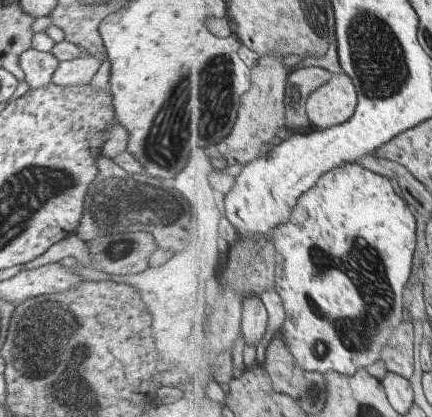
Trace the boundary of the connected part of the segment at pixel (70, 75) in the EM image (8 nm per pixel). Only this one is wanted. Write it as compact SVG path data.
M83 54L79 58L61 62L53 72L52 83L66 87L85 85L93 82L101 67L99 59Z

